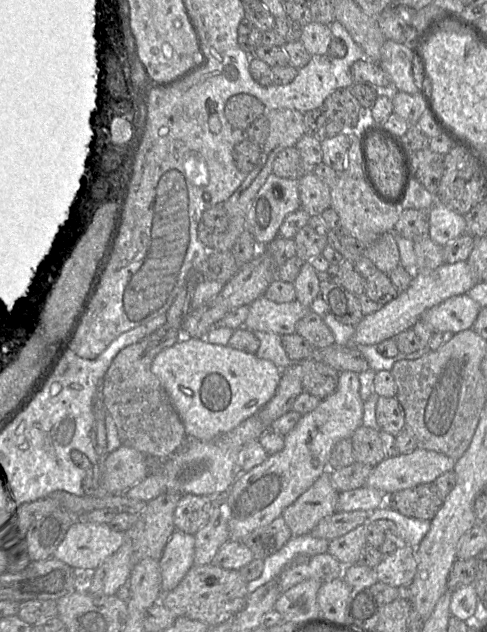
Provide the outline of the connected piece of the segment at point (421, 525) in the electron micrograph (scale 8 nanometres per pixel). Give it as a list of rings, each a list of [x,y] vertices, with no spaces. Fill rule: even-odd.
[[[385,504],[371,511],[368,516],[368,522],[380,519],[393,521],[398,527],[400,543],[413,548],[419,545],[430,528],[430,521],[409,518],[394,511]]]

